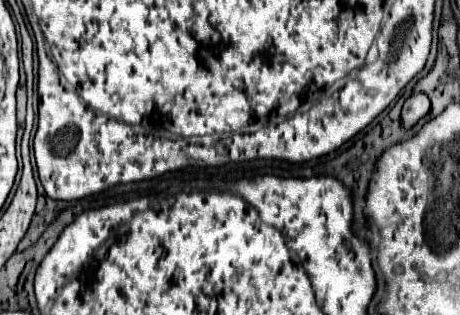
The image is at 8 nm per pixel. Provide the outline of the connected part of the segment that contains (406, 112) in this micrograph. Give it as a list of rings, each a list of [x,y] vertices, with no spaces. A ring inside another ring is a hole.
[[[418,93],[418,95],[410,97],[402,107],[402,117],[400,117],[402,127],[412,129],[422,117],[428,115],[428,111],[430,111],[430,99],[426,95]]]

